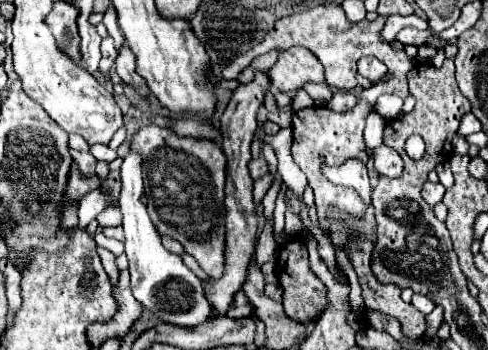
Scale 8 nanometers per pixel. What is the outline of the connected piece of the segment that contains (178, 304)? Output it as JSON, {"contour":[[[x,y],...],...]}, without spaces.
{"contour":[[[130,151],[122,163],[122,193],[118,205],[124,215],[124,233],[126,233],[126,255],[130,259],[130,275],[132,275],[132,293],[144,305],[144,309],[152,311],[158,319],[182,327],[194,327],[204,323],[210,317],[216,317],[210,311],[210,303],[206,303],[202,281],[182,263],[182,259],[160,243],[160,235],[154,223],[148,217],[144,203],[140,203],[144,191],[142,183],[142,159]]]}

